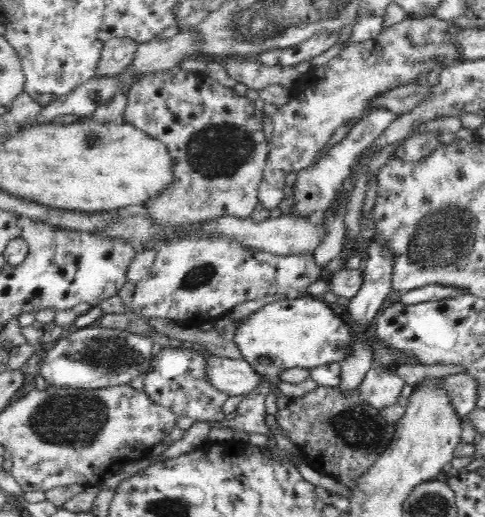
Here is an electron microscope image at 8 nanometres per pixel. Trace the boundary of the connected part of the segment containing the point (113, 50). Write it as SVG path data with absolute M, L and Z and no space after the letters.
M114 38L104 44L95 78L114 78L126 71L132 62L137 44L133 40Z

